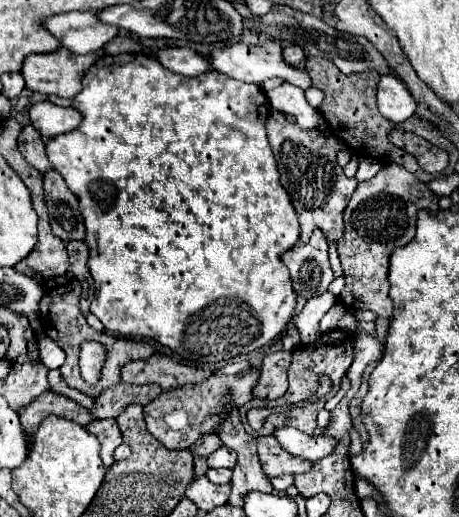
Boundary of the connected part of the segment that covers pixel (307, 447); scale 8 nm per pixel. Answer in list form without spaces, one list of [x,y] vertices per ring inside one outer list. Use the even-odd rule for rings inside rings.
[[[277,428],[275,438],[281,442],[281,446],[293,454],[293,456],[301,456],[307,458],[311,462],[317,462],[325,456],[329,456],[333,452],[333,448],[337,446],[337,440],[333,440],[331,436],[313,436],[313,434],[305,434],[297,428]]]

